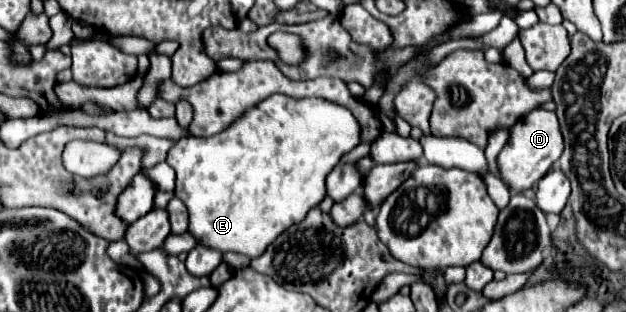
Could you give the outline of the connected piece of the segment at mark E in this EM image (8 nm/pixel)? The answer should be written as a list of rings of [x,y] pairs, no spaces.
[[[271,95],[219,135],[185,137],[183,141],[177,141],[169,151],[167,163],[177,173],[175,195],[187,205],[189,231],[199,241],[185,261],[191,275],[209,275],[227,251],[237,251],[251,259],[259,257],[283,231],[303,221],[309,209],[323,201],[327,195],[325,177],[341,157],[359,143],[361,125],[347,107],[319,97],[293,99],[287,95]]]

